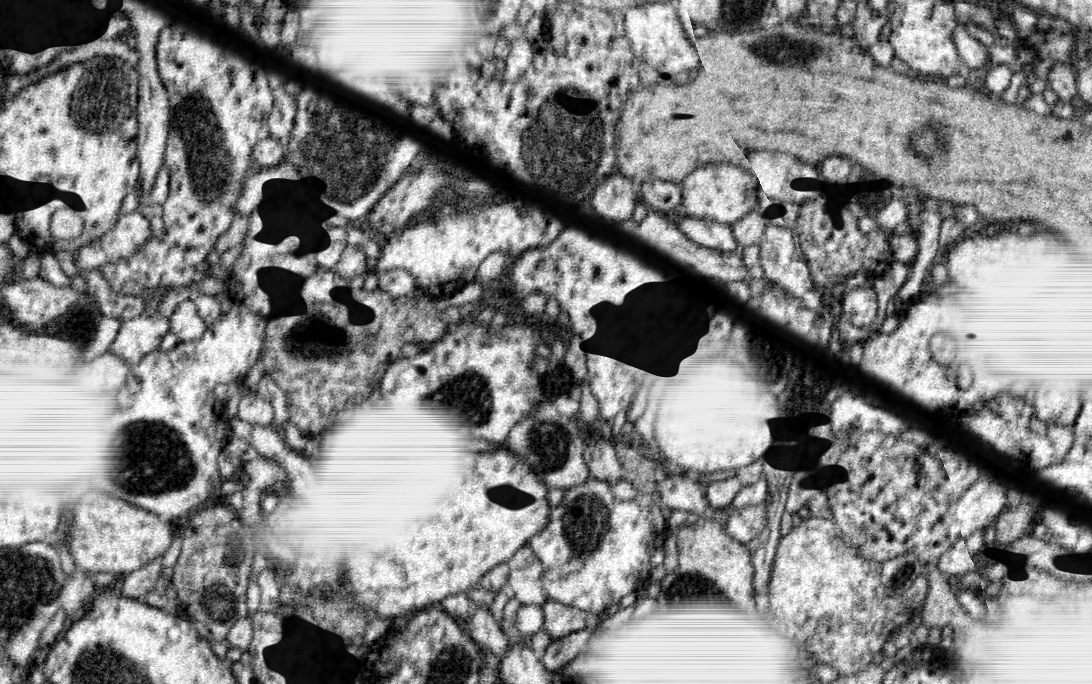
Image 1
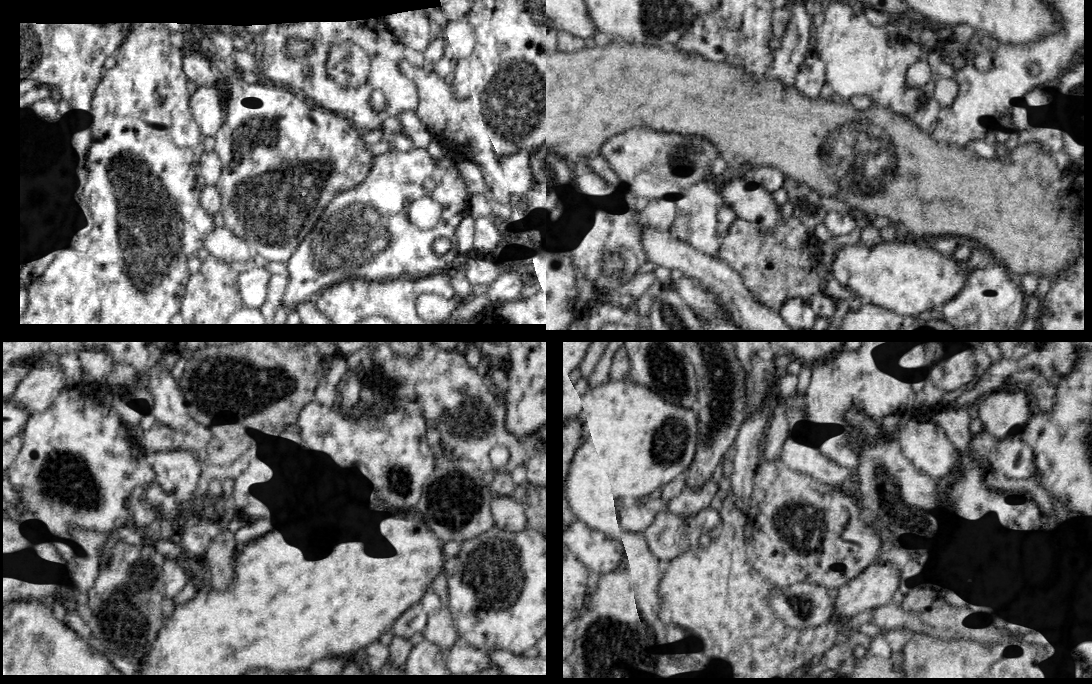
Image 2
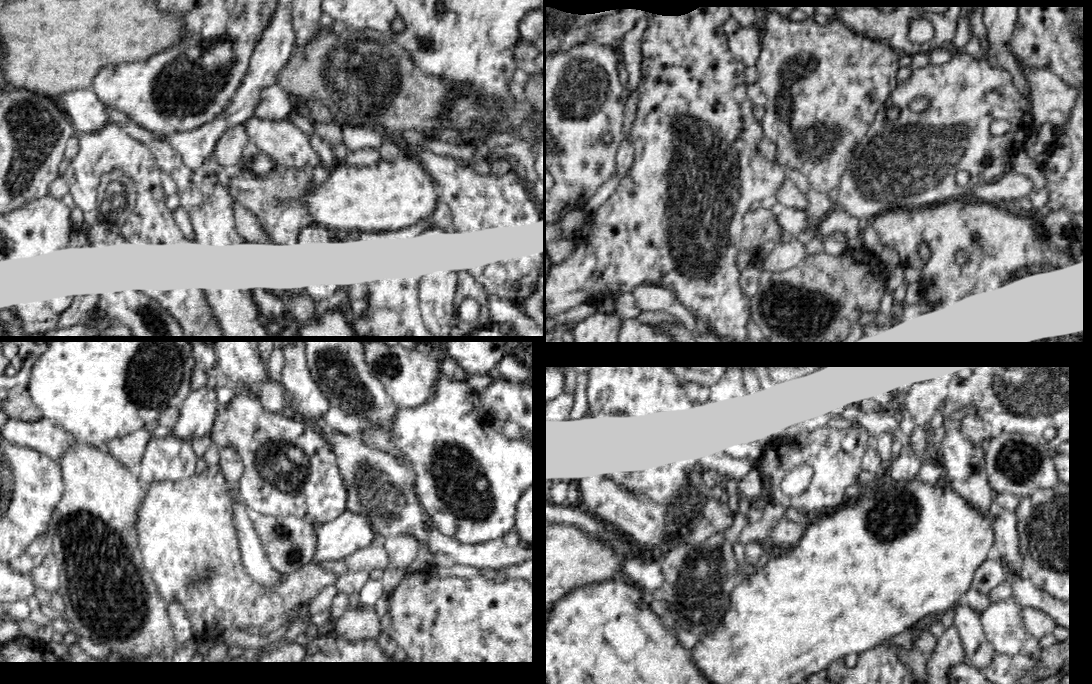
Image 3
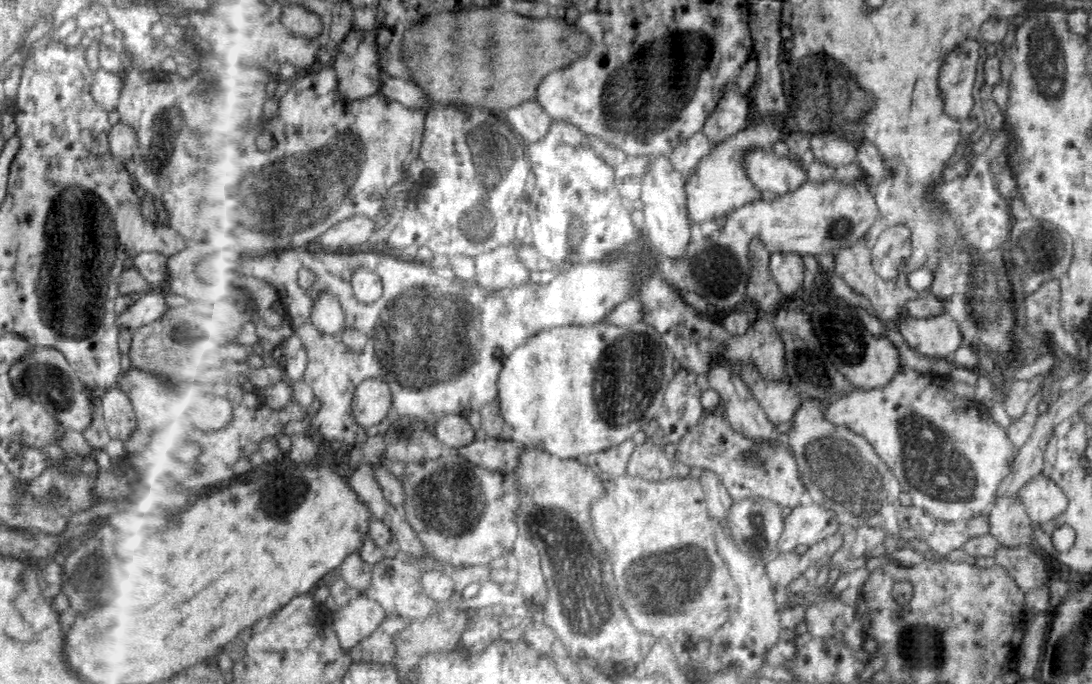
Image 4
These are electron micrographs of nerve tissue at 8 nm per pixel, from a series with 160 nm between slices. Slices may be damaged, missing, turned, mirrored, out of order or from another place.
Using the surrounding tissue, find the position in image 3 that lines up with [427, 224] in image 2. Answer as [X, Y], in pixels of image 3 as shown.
[974, 140]

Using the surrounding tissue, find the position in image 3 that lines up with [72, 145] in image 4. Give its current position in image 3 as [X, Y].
[704, 96]

